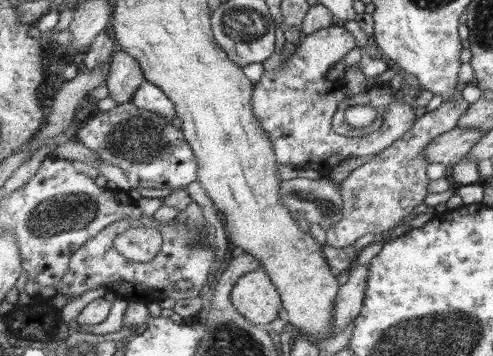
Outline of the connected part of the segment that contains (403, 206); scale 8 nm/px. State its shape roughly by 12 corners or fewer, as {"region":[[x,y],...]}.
{"region":[[458,94],[343,179],[324,245],[378,239],[428,195],[427,147],[455,130]]}

